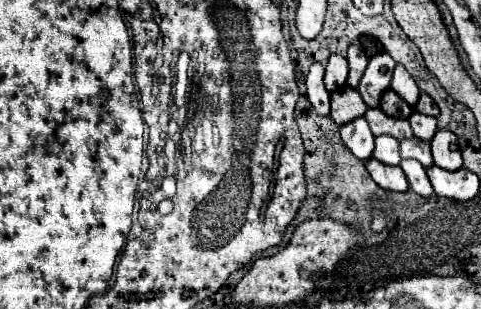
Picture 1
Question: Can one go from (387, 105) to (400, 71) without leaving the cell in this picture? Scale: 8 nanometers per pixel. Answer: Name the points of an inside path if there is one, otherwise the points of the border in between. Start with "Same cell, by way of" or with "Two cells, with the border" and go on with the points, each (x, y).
Two cells, with the border (390, 88), (393, 91), (395, 91), (395, 93), (397, 93), (397, 95), (399, 95), (401, 99), (404, 99), (411, 107), (414, 108)

